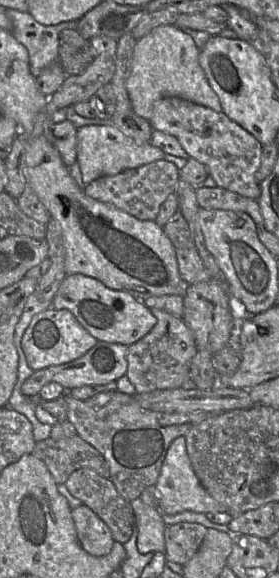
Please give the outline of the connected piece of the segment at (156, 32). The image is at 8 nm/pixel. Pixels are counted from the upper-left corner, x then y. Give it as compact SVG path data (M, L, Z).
M175 25L158 26L137 40L130 74L126 80L126 89L134 112L149 120L154 103L164 97L179 97L221 112L219 97L199 64L199 52L200 48L193 38Z

